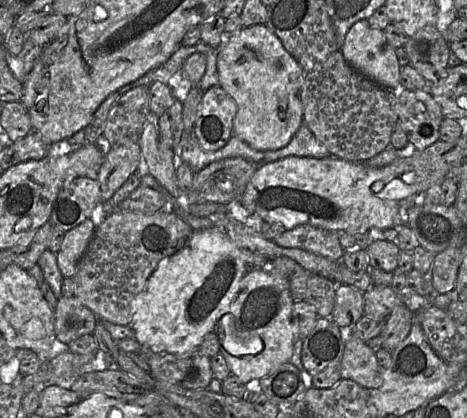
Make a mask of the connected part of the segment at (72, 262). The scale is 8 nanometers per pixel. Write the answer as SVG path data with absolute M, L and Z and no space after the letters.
M89 218L66 232L59 251L57 265L64 278L73 278L77 266L94 236L95 224Z

